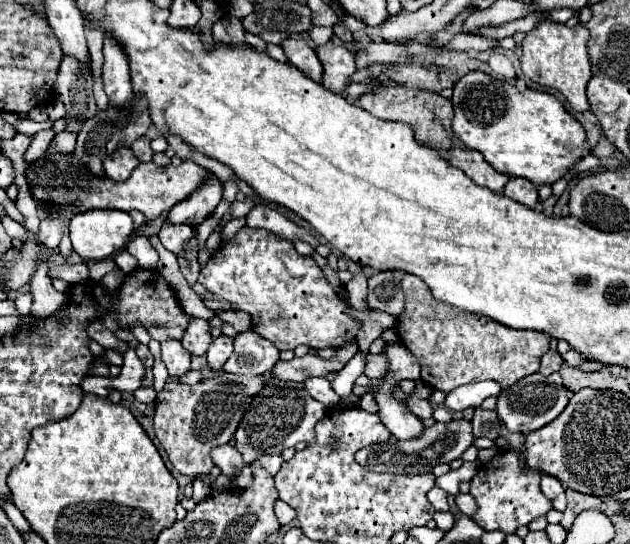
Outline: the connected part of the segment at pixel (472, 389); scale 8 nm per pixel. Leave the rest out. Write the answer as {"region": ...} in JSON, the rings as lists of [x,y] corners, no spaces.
{"region":[[[481,381],[481,383],[471,383],[471,385],[463,385],[457,387],[455,391],[447,393],[445,399],[445,407],[449,411],[465,411],[465,409],[477,409],[483,399],[491,397],[491,395],[499,395],[501,393],[501,385],[495,381]]]}

